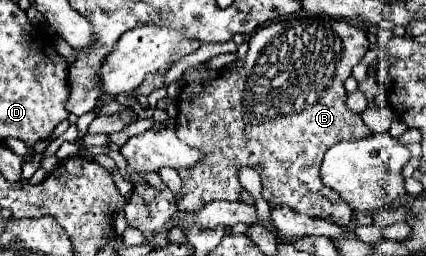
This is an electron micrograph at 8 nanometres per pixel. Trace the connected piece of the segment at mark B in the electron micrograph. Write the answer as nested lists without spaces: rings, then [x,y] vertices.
[[[298,16],[288,22],[272,22],[260,28],[250,38],[250,50],[246,58],[238,60],[238,70],[196,70],[184,72],[186,84],[182,86],[176,106],[176,134],[188,146],[196,146],[206,154],[206,160],[190,170],[178,170],[184,182],[184,196],[178,202],[182,210],[198,210],[210,200],[240,200],[242,184],[238,170],[248,166],[260,166],[262,196],[272,206],[290,206],[298,214],[312,218],[326,218],[340,226],[348,226],[352,208],[320,180],[320,164],[326,150],[342,140],[360,140],[372,132],[362,122],[360,114],[346,108],[344,80],[352,74],[352,68],[364,58],[370,48],[364,30],[350,22],[334,20],[326,16]]]

